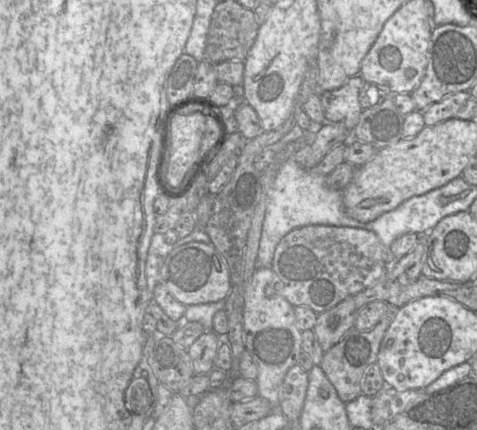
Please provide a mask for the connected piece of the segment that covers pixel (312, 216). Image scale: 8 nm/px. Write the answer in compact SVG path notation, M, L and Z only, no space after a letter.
M293 156L289 158L280 168L274 182L269 187L267 196L267 206L262 226L256 268L270 268L274 258L275 250L281 239L290 231L308 225L333 225L343 227L364 228L363 222L355 222L349 216L340 214L340 218L335 213L335 207L341 205L341 193L327 184L327 175L316 171L316 166L312 169L305 169L299 165Z

